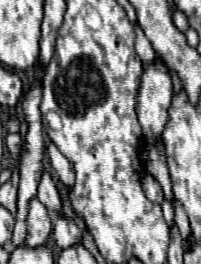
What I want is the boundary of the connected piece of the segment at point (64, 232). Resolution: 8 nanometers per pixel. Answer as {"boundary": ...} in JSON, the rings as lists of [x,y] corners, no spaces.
{"boundary":[[[65,216],[55,218],[53,236],[55,236],[55,244],[59,248],[69,248],[73,244],[83,242],[83,230],[79,228],[79,224],[75,220],[71,220],[71,218],[65,218]]]}

